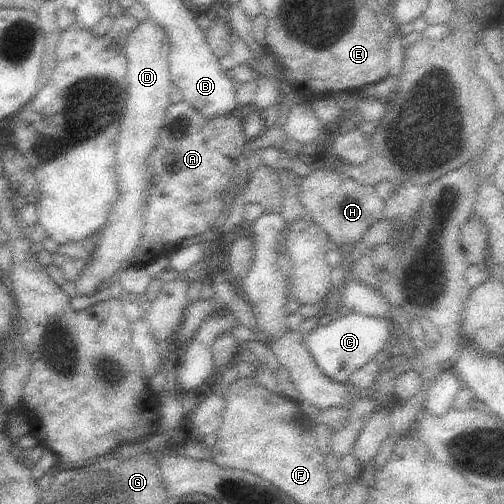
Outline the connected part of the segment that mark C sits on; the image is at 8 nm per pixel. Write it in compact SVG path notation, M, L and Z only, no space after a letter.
M354 312L345 313L325 326L318 326L305 335L305 344L319 370L337 384L346 384L349 376L371 359L379 359L385 344L393 332L393 324L385 318L377 318Z

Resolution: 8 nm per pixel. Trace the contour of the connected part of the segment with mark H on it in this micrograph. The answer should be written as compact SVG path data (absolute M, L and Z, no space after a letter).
M316 163L311 172L301 180L299 200L307 216L315 224L319 224L327 232L331 244L338 247L361 241L371 224L383 219L384 202L377 196L374 187L359 184L349 176L320 163Z

